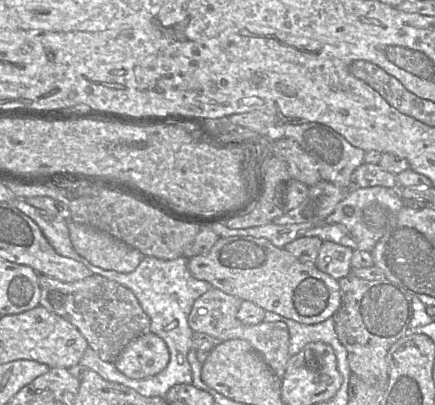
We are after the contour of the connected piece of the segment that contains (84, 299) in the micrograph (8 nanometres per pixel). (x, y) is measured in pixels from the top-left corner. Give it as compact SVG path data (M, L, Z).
M92 274L83 280L66 283L39 275L39 286L39 305L73 324L103 361L114 363L132 340L151 332L150 318L135 294L105 277Z

